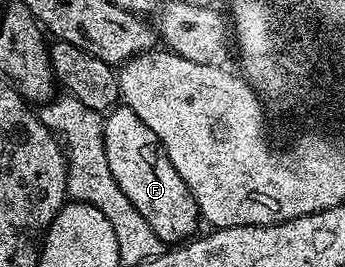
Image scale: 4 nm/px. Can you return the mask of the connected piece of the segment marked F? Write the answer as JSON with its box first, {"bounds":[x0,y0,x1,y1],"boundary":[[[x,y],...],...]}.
{"bounds":[102,104,200,243],"boundary":[[[119,104],[105,115],[102,139],[104,156],[108,156],[108,172],[112,172],[112,180],[120,192],[132,200],[132,208],[148,220],[148,228],[160,236],[162,243],[185,243],[195,233],[193,230],[200,226],[198,205],[188,184],[180,180],[180,172],[172,168],[172,160],[168,160],[156,132],[152,132],[132,108]]]}

